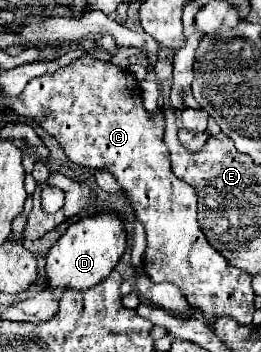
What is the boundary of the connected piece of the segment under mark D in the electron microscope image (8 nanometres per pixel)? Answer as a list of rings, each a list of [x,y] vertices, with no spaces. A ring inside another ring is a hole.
[[[99,212],[71,224],[47,254],[47,288],[87,290],[105,280],[127,248],[127,232],[115,212]]]

